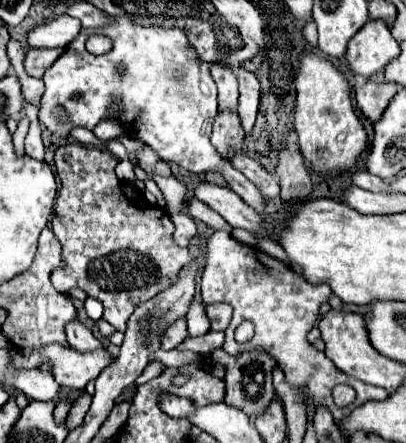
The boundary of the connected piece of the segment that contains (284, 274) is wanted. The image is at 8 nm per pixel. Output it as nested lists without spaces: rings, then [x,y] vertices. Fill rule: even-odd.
[[[215,231],[207,239],[207,253],[205,253],[205,269],[201,277],[201,297],[203,303],[215,303],[215,301],[225,301],[231,303],[233,307],[233,321],[225,329],[225,340],[222,349],[236,356],[243,350],[264,349],[275,359],[277,367],[285,373],[285,381],[291,387],[297,387],[305,391],[305,403],[307,407],[325,407],[331,415],[333,421],[339,423],[343,417],[349,417],[353,409],[361,407],[367,401],[385,401],[389,399],[389,393],[383,387],[359,383],[357,379],[351,379],[349,375],[343,375],[331,359],[325,357],[325,353],[317,351],[315,347],[309,345],[307,341],[307,331],[317,323],[319,319],[319,307],[329,301],[333,295],[331,287],[327,285],[313,285],[299,275],[295,275],[289,267],[279,263],[277,259],[265,255],[259,249],[247,247],[239,241],[235,241],[229,233],[225,231]],[[243,321],[253,321],[255,334],[248,343],[237,343],[233,339],[233,331],[239,323]],[[345,383],[351,385],[357,391],[357,399],[353,405],[339,409],[333,403],[331,391],[335,385]]]

